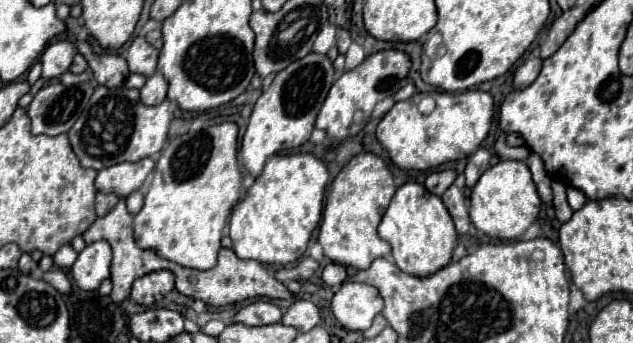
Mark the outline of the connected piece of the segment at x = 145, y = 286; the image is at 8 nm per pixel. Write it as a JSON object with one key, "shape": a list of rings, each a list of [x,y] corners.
{"shape":[[[156,271],[156,273],[148,273],[134,281],[130,299],[138,305],[150,307],[160,297],[170,293],[172,289],[174,289],[174,275],[170,271]]]}

